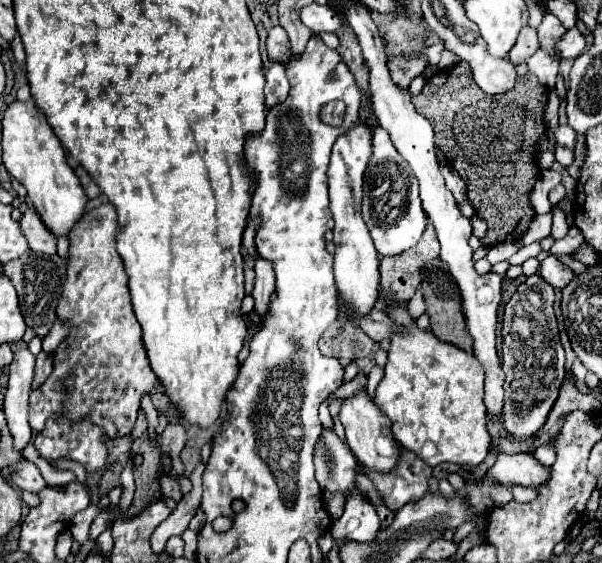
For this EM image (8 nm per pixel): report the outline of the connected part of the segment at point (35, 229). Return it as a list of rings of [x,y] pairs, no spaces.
[[[27,210],[19,220],[23,236],[29,240],[33,252],[43,252],[47,256],[57,254],[57,238],[45,228],[39,214],[35,210]]]

